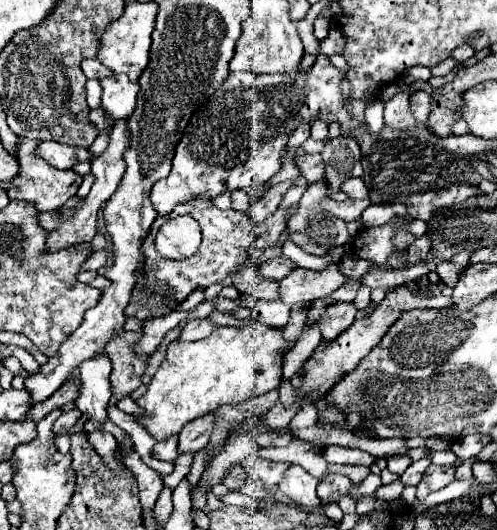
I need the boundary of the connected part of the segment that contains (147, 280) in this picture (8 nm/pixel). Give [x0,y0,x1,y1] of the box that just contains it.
[125,185,307,321]

